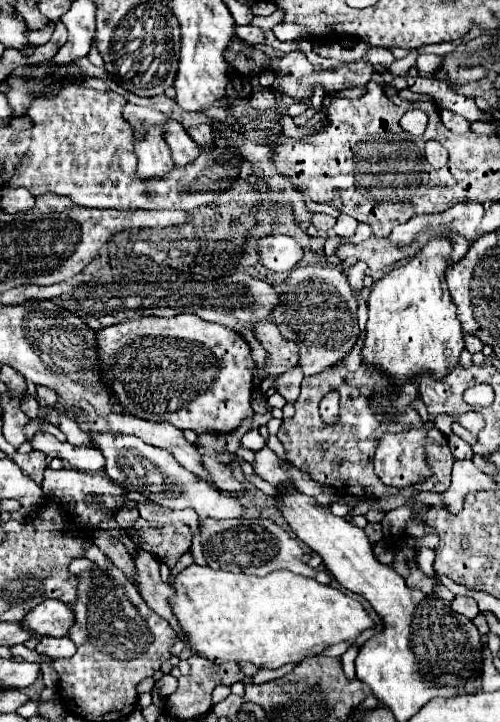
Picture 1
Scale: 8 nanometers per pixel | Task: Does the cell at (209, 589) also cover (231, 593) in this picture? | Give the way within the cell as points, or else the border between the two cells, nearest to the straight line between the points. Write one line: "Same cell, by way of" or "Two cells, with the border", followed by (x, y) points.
Same cell, by way of (220, 592)

